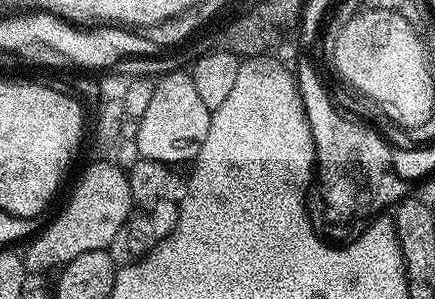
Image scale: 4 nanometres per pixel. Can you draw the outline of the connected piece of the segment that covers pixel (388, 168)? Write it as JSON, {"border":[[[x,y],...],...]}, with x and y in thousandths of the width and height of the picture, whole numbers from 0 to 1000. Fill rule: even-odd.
{"border":[[[756,291],[743,294],[690,294],[690,331],[699,351],[699,371],[713,415],[713,441],[722,455],[726,485],[726,562],[724,592],[736,609],[736,649],[745,659],[745,689],[754,699],[754,716],[772,742],[818,742],[825,729],[862,732],[880,719],[890,696],[908,692],[922,662],[940,645],[943,622],[924,589],[908,575],[908,559],[899,548],[903,508],[901,488],[883,468],[871,445],[864,448],[834,405],[814,408],[814,435],[786,435],[789,378],[763,388],[759,375],[777,365],[775,344],[763,338]]]}

